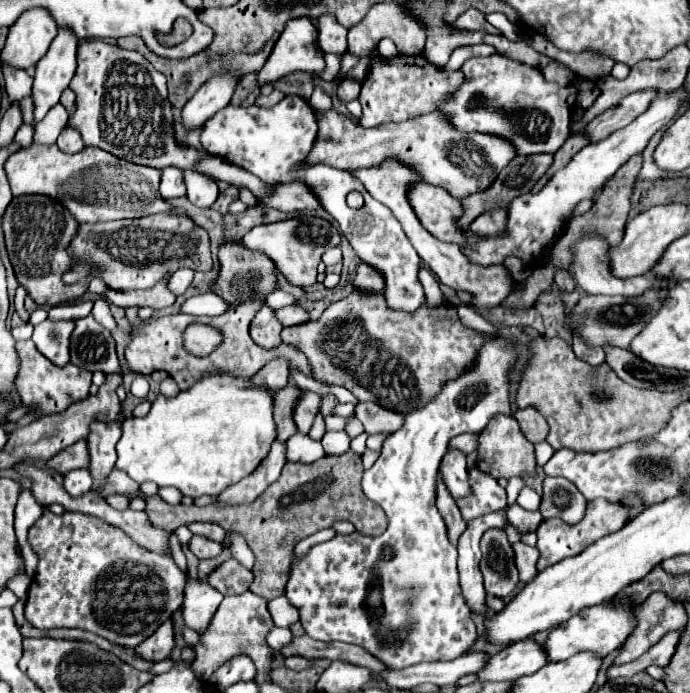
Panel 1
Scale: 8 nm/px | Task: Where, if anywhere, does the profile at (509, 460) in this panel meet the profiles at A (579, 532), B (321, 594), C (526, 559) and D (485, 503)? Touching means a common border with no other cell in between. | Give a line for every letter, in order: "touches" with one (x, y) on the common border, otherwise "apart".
A: apart
B: touches (491, 417)
C: apart
D: touches (486, 472)

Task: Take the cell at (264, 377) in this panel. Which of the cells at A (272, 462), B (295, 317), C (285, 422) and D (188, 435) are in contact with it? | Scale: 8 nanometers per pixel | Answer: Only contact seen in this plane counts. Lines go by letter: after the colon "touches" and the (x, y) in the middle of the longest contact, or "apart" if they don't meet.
A: apart
B: apart
C: touches (280, 388)
D: touches (258, 386)

